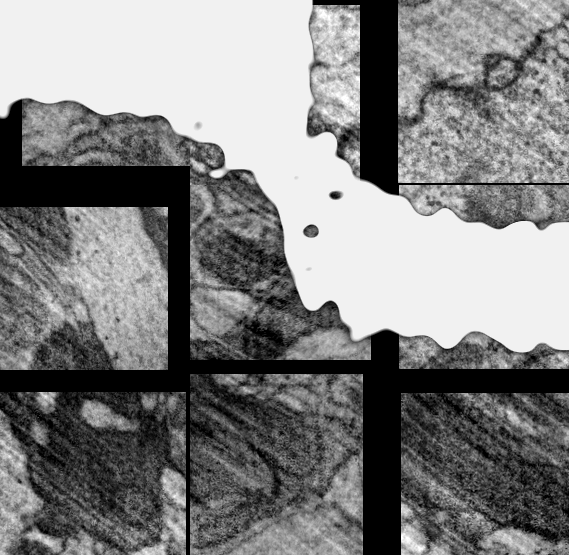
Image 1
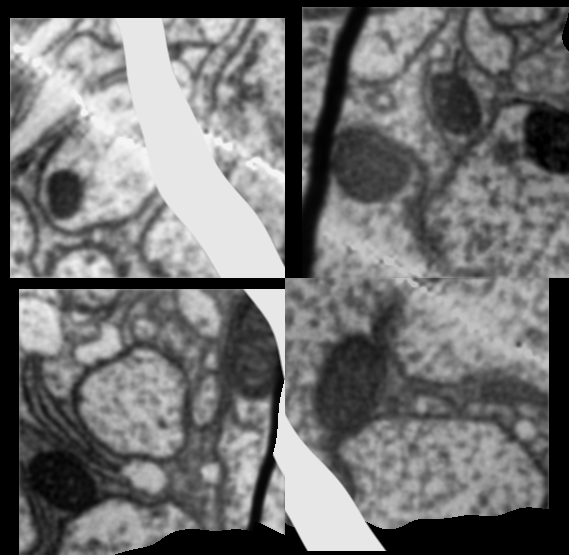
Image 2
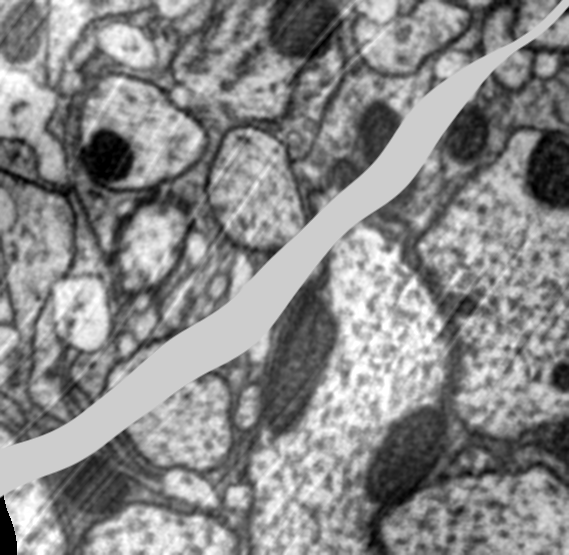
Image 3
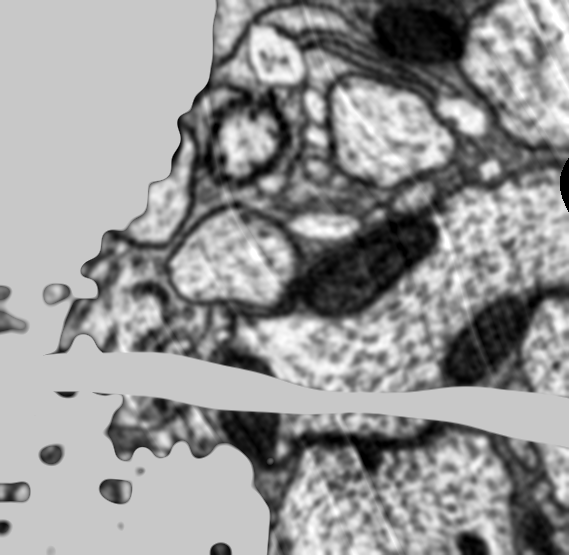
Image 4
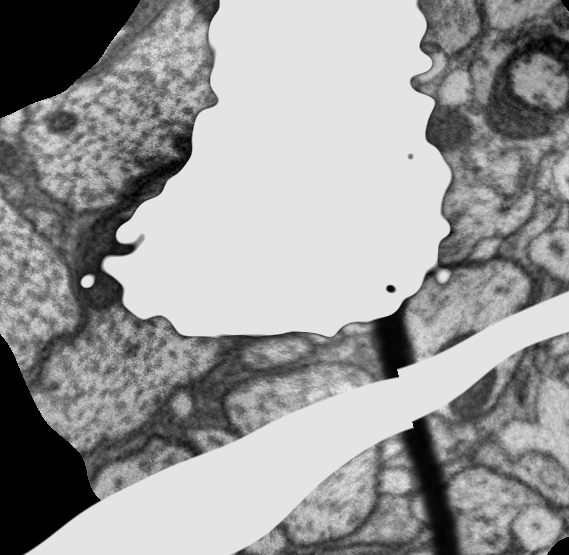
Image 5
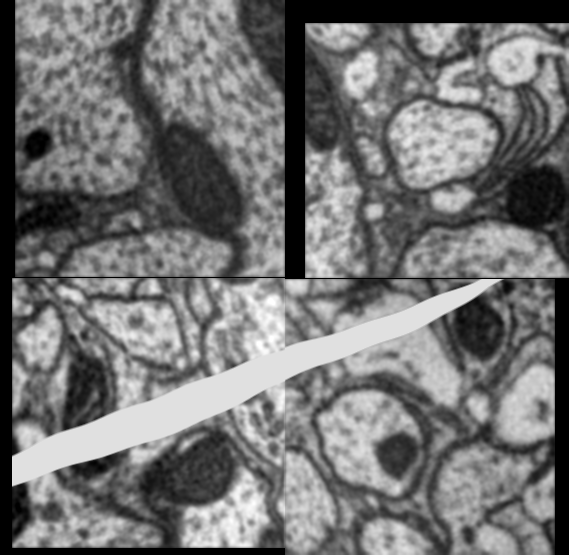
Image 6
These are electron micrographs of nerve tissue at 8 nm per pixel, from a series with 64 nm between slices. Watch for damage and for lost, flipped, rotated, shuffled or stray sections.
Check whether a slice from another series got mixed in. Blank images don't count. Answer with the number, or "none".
1

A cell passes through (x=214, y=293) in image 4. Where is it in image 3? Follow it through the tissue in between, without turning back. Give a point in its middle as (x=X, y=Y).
(x=257, y=193)

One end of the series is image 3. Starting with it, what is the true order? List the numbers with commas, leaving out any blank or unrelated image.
3, 5, 4, 2, 6

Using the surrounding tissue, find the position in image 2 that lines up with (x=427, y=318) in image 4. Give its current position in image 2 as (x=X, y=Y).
(x=294, y=331)

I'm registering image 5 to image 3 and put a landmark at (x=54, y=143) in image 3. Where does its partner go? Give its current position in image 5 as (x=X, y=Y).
(x=520, y=424)

